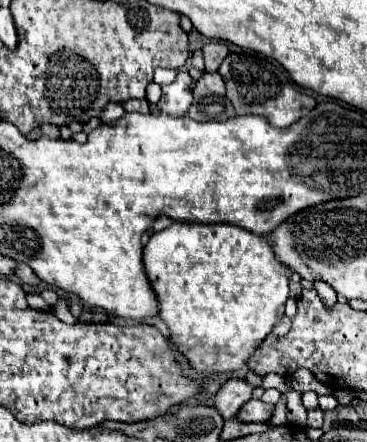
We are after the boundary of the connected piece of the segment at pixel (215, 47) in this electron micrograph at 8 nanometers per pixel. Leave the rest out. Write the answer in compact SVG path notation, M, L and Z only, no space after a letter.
M212 42L206 44L204 48L204 60L206 60L206 72L218 72L218 66L222 64L222 60L228 56L228 46L222 42Z

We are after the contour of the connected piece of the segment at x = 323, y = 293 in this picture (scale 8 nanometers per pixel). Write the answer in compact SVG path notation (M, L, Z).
M314 282L314 288L316 288L316 292L318 292L318 296L322 298L322 302L326 304L326 306L334 306L336 304L336 292L334 292L334 288L332 286L328 286L326 282Z

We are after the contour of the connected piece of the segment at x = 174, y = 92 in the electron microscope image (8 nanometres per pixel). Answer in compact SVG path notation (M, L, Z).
M178 72L176 80L168 86L162 86L162 98L158 102L158 110L170 116L184 116L192 102L194 80L188 72Z

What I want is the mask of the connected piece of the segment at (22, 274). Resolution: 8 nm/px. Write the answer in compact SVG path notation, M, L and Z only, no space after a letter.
M18 264L16 276L18 276L24 284L28 284L28 286L38 286L38 284L40 284L40 278L38 278L38 276L34 274L34 270L30 270L30 266L26 266L26 264Z

